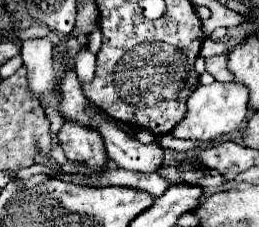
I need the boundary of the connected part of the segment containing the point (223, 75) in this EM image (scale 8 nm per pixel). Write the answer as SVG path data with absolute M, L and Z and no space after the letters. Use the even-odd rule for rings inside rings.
M214 55L206 59L206 71L214 75L216 81L232 81L232 71L226 67L226 55Z

